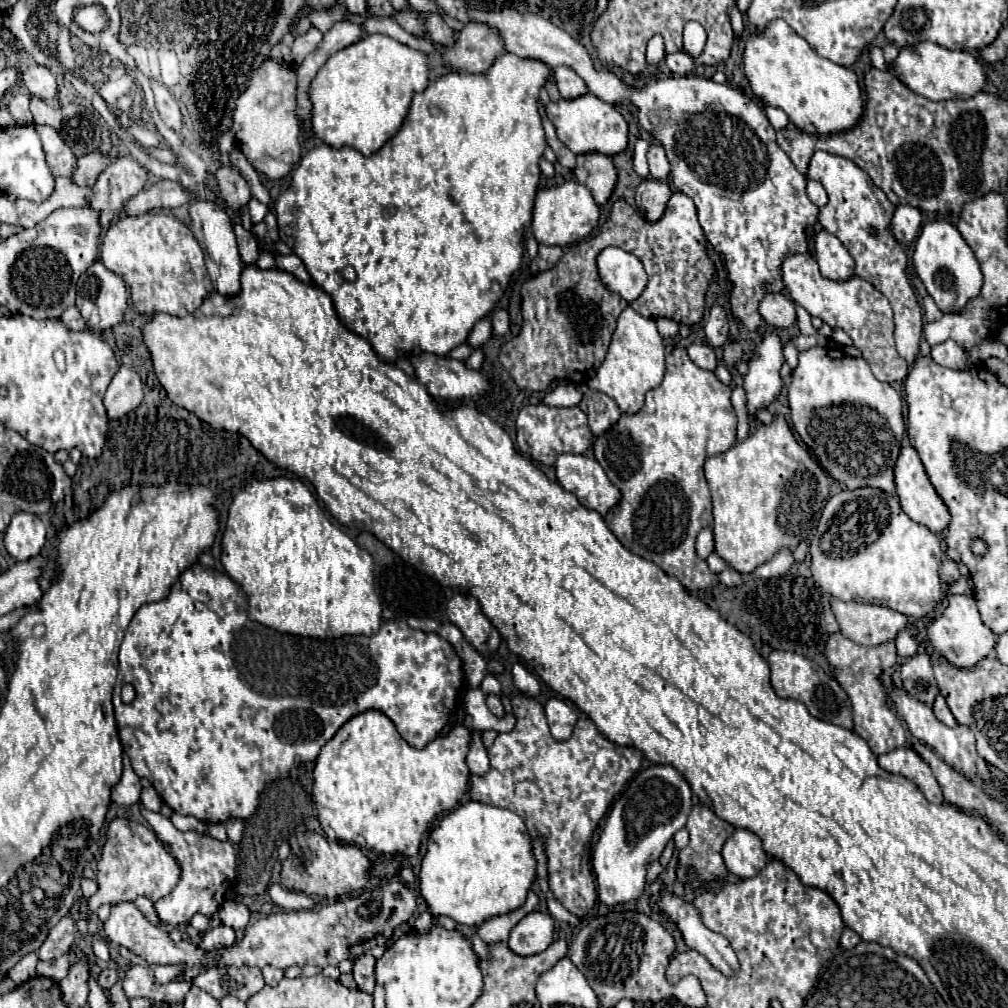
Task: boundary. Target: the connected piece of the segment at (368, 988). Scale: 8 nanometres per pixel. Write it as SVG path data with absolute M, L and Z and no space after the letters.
M360 955L356 961L354 961L354 979L358 983L358 987L366 993L372 993L374 991L374 963L376 959L372 955Z

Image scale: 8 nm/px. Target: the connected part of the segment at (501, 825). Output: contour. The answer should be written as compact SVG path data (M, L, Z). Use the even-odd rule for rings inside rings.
M480 801L460 805L430 831L418 877L430 911L468 927L522 907L536 879L536 861L524 821L508 809Z

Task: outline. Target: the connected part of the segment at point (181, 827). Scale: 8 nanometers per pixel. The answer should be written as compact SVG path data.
M172 813L170 821L172 821L172 825L174 825L178 831L196 831L196 833L202 833L202 835L208 833L208 823L198 821L196 817L186 817L186 815Z

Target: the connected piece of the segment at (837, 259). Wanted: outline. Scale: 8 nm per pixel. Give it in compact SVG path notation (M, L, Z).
M820 231L816 235L816 261L820 265L820 273L828 279L848 279L854 273L854 259L848 249L828 231Z

